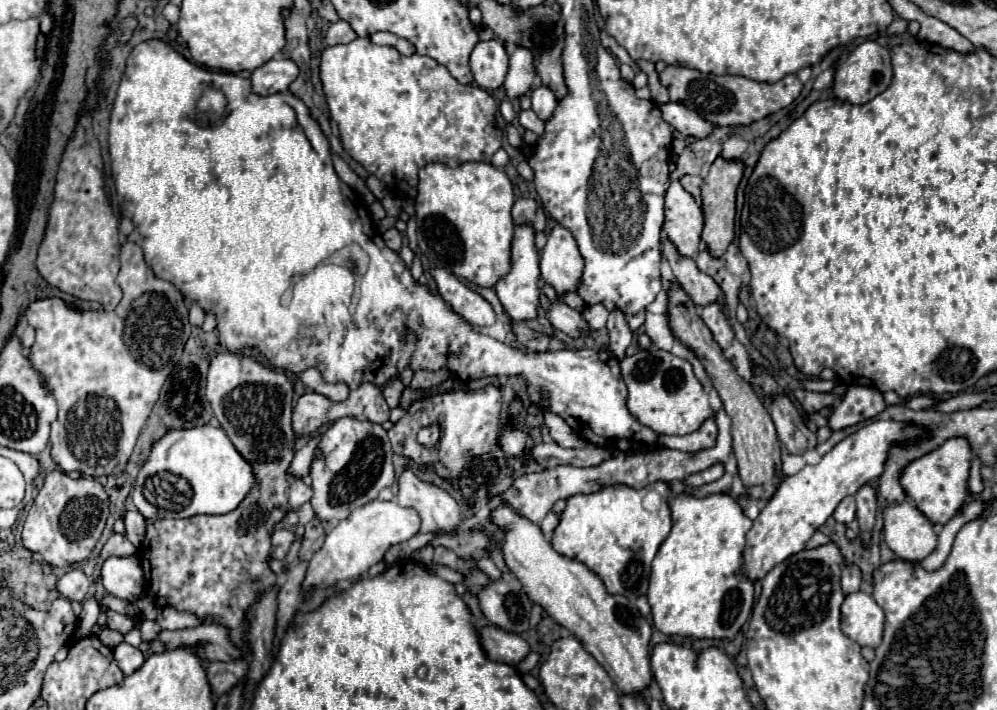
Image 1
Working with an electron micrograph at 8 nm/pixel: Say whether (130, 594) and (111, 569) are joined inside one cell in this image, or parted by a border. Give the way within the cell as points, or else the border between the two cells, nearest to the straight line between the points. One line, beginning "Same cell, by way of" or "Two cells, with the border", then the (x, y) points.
Same cell, by way of (115, 584)

